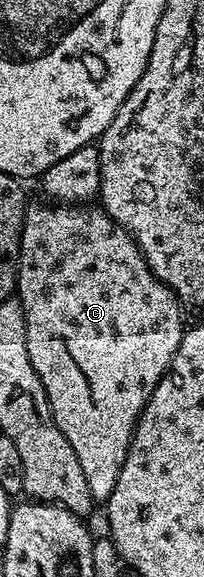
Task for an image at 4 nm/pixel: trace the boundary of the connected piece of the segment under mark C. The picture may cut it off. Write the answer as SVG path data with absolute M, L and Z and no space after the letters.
M72 203L44 204L48 205L40 205L37 209L29 208L25 212L22 227L20 274L16 280L16 293L26 315L26 351L30 351L30 363L34 363L34 371L38 371L38 379L42 379L42 387L46 387L46 399L50 399L50 411L54 415L54 423L58 423L58 431L66 435L66 443L74 447L74 455L78 455L78 463L82 463L82 471L86 474L86 484L90 486L93 502L104 503L117 486L118 475L122 475L122 463L126 463L128 448L138 419L144 410L144 404L150 399L154 387L158 387L162 375L168 370L169 363L178 351L178 343L184 338L185 314L173 293L162 282L157 281L150 271L142 251L134 243L131 235L121 225L117 225L114 219L110 219L103 208L88 209L92 207L77 207Z

